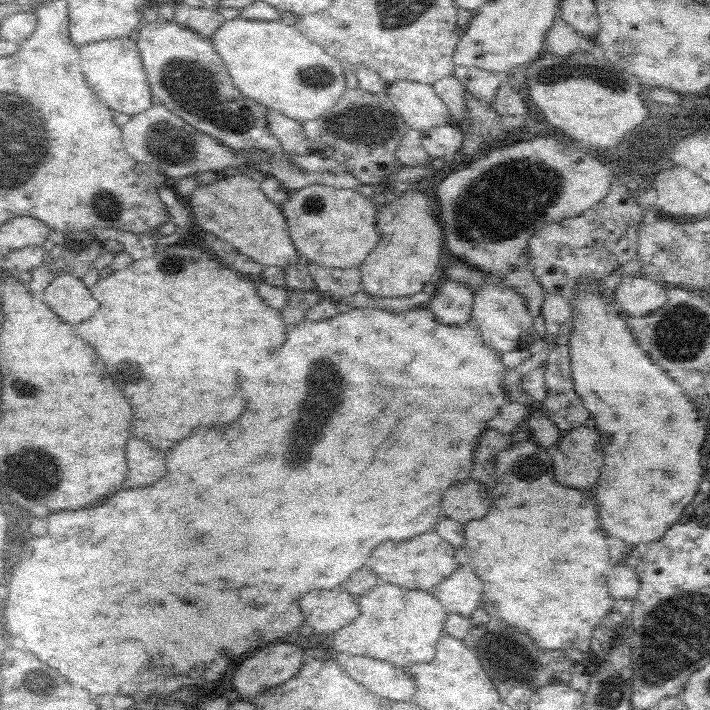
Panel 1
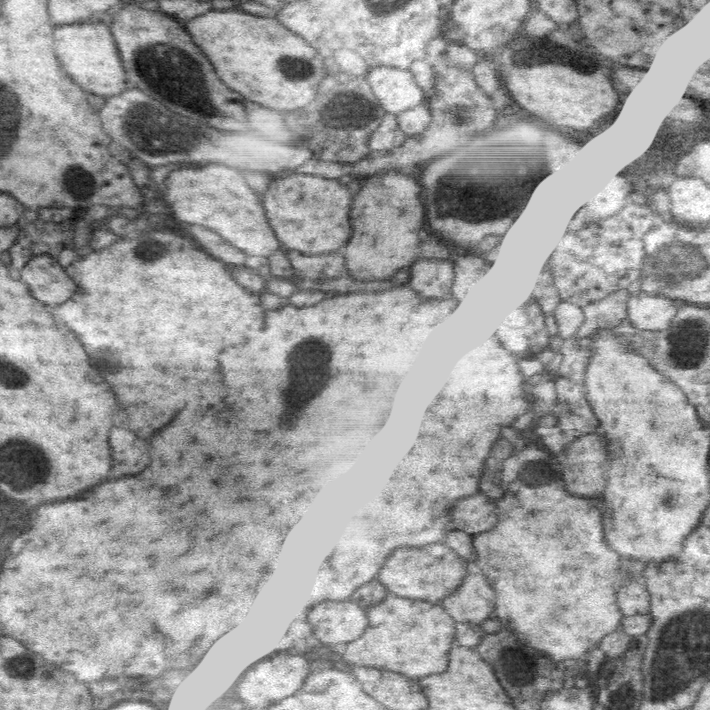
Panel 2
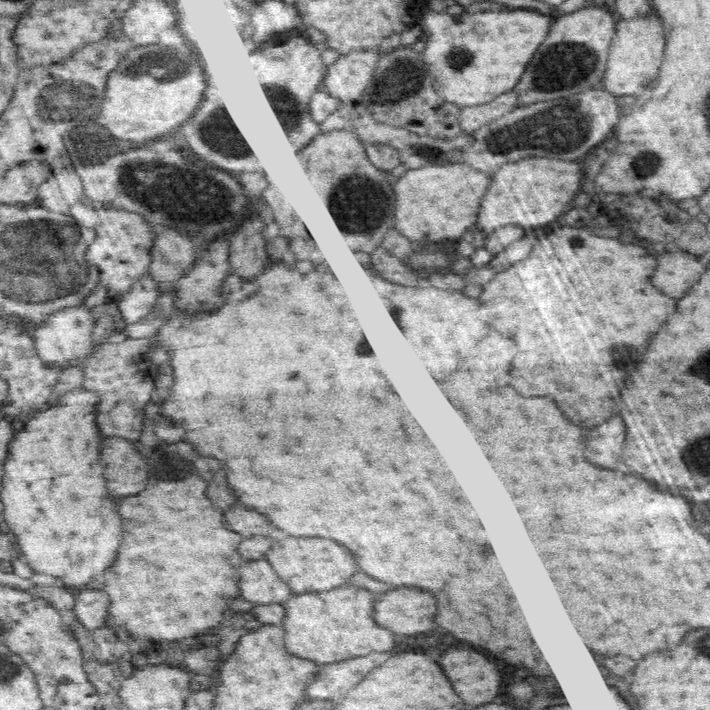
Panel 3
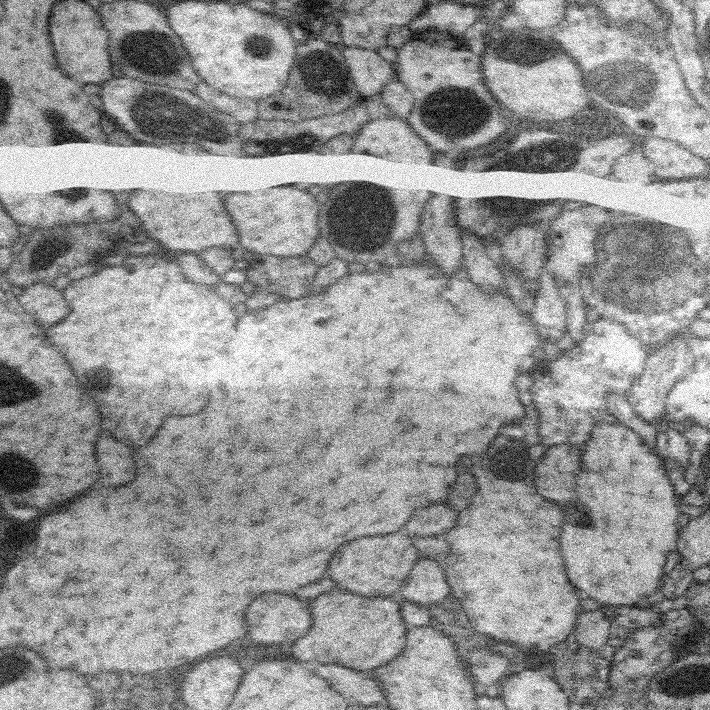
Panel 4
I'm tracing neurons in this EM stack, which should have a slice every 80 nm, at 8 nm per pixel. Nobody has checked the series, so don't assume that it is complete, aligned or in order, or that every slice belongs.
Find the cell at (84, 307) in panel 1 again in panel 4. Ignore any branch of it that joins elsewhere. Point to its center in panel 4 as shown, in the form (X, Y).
(41, 301)

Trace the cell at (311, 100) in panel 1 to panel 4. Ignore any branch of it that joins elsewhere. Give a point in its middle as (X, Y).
(241, 52)

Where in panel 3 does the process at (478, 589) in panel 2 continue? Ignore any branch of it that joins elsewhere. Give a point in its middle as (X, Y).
(260, 584)

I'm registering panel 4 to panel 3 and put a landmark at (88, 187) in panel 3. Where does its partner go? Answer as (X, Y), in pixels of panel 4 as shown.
(606, 167)

